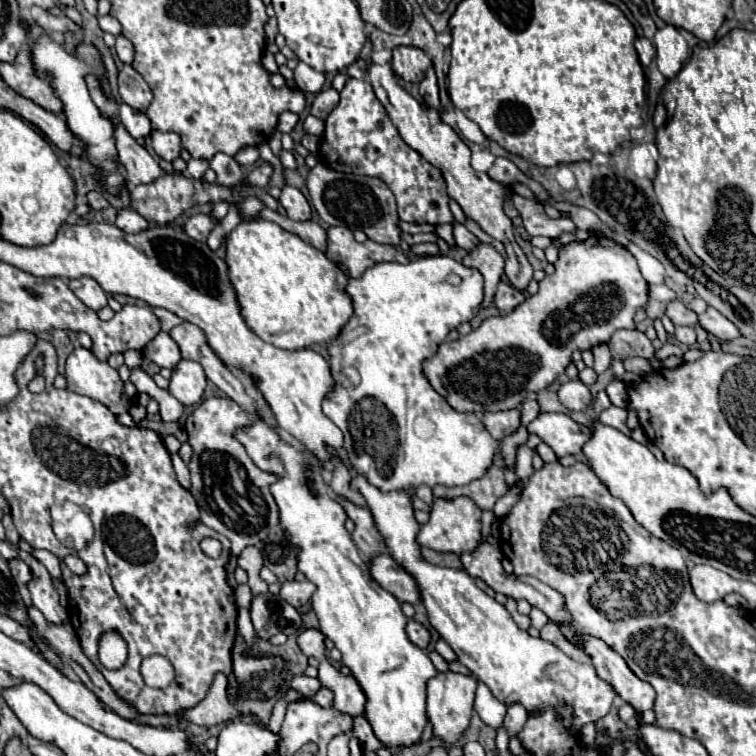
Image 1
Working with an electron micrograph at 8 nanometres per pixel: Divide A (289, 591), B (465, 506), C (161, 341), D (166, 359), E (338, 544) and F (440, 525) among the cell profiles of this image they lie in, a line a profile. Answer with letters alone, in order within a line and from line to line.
A
B F
C D
E

